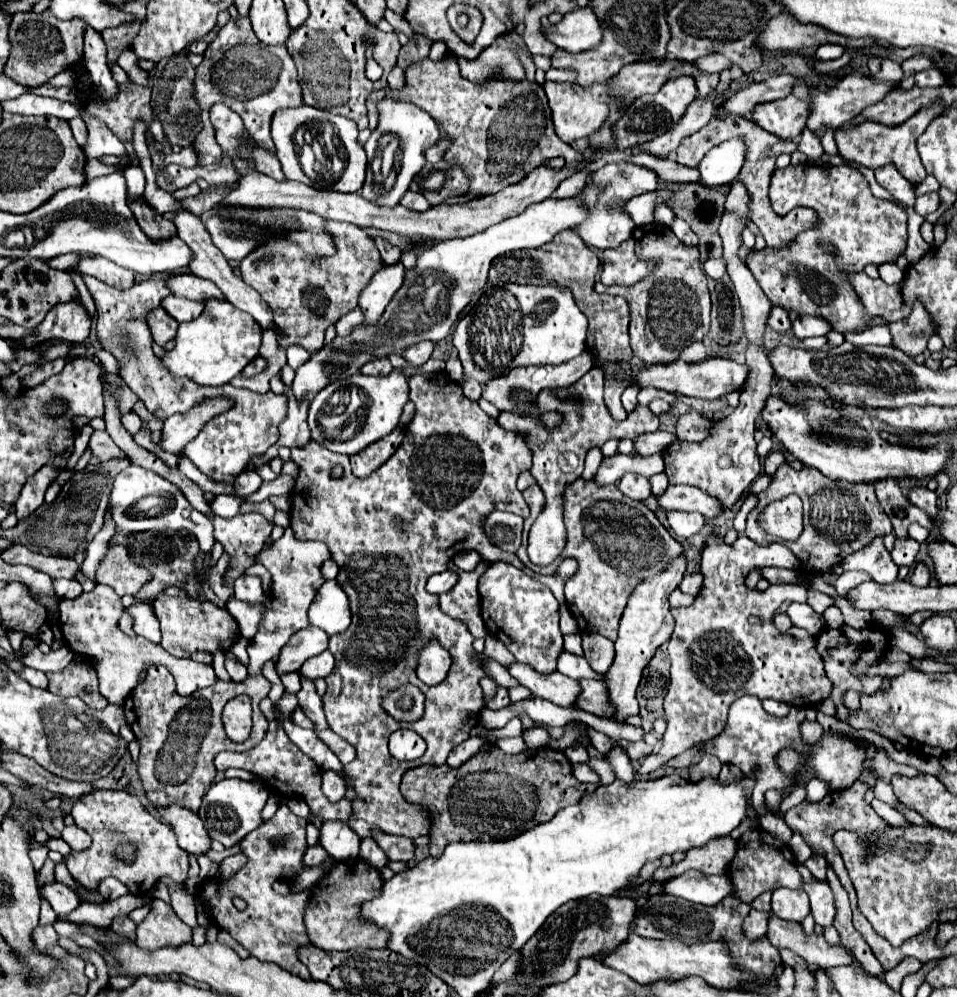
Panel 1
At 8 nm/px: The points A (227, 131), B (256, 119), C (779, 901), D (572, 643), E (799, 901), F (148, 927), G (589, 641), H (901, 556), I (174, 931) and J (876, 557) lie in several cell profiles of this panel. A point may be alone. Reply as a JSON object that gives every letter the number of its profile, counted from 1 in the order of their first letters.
{"A":1,"B":2,"C":3,"D":4,"E":3,"F":5,"G":6,"H":7,"I":5,"J":8}

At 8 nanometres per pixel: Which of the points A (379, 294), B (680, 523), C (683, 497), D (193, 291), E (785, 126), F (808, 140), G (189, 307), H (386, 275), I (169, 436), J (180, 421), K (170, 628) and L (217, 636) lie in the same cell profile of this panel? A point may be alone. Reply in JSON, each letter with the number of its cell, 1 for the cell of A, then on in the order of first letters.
{"A":1,"B":2,"C":3,"D":4,"E":5,"F":6,"G":7,"H":1,"I":8,"J":8,"K":9,"L":9}

